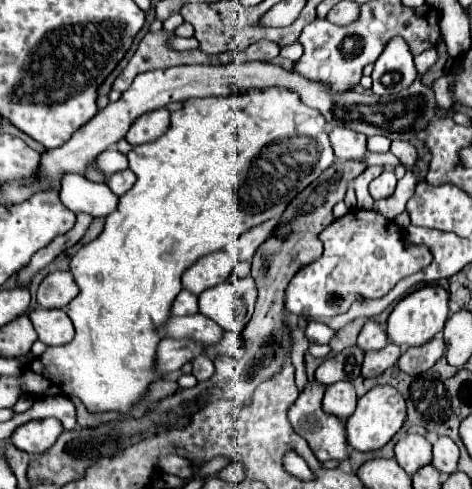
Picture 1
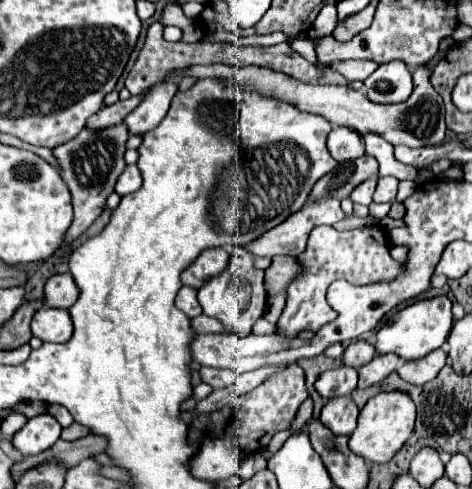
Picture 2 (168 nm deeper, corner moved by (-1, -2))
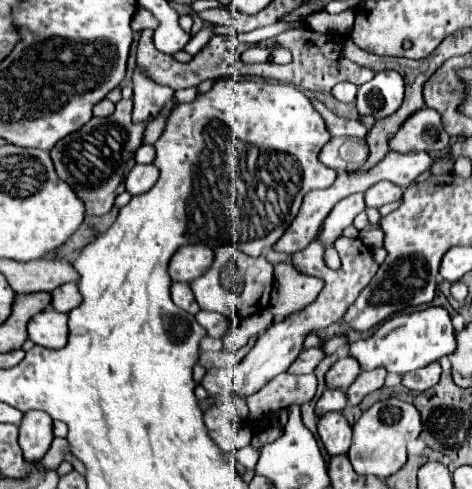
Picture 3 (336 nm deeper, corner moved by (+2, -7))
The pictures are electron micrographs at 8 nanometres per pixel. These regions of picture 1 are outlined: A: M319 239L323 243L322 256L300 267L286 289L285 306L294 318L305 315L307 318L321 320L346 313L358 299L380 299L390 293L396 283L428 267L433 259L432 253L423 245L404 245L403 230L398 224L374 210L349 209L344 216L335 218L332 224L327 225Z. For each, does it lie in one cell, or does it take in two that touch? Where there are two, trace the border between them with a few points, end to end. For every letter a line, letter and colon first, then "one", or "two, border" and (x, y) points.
A: one

